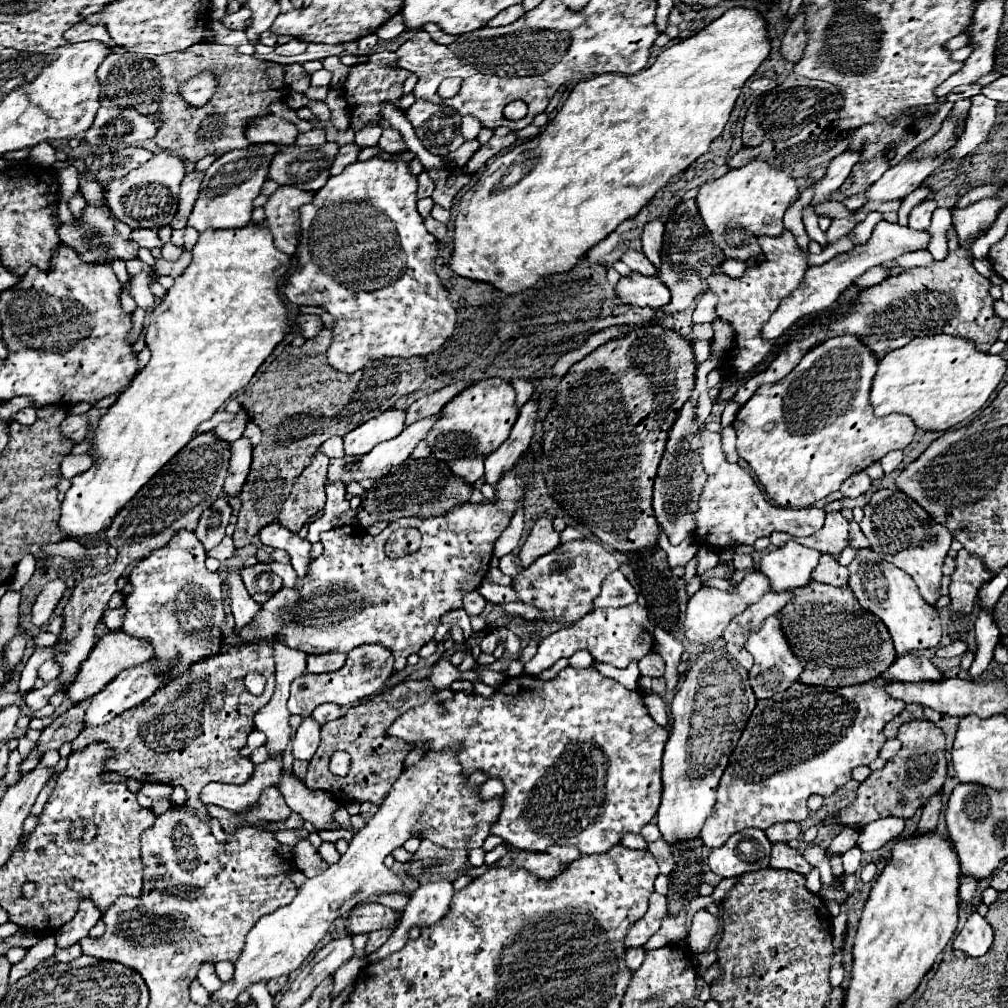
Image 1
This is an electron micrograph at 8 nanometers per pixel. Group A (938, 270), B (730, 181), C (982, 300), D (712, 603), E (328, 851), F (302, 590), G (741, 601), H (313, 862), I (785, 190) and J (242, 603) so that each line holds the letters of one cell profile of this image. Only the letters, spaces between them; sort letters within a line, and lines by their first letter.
A C
B I
D G
E
F
H
J

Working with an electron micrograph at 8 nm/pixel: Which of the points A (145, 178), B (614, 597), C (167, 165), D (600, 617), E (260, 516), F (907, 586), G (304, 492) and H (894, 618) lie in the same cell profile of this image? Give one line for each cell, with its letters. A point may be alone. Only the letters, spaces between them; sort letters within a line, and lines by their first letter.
A C
B
D
E
F H
G

